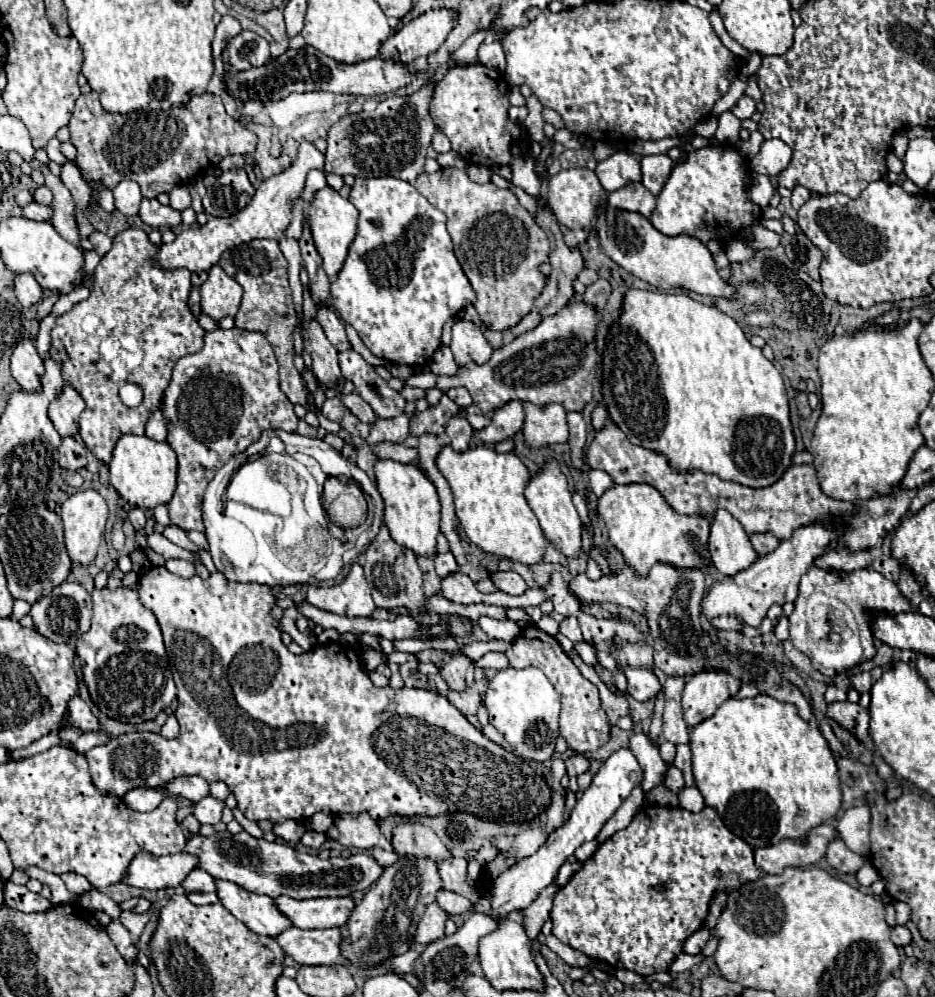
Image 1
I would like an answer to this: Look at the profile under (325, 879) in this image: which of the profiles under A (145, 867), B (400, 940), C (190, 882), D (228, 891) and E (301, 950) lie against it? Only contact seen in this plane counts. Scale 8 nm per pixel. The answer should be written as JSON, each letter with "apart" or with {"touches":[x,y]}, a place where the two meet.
{"A":{"touches":[195,856]},"B":{"touches":[377,879]},"C":{"touches":[208,873]},"D":{"touches":[245,888]},"E":"apart"}

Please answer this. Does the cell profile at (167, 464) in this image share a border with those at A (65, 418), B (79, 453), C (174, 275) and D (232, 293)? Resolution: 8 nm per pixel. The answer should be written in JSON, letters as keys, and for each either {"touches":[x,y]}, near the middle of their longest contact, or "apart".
{"A":"apart","B":"apart","C":{"touches":[119,438]},"D":"apart"}

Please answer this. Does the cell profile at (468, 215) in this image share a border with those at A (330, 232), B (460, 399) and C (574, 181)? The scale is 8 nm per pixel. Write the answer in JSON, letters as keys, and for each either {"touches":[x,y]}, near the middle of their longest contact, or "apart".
{"A":"apart","B":"apart","C":"apart"}

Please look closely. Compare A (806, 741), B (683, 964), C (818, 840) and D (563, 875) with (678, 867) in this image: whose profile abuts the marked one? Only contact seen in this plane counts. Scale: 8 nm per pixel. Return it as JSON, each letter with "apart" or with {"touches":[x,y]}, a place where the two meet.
{"A":{"touches":[728,828]},"B":{"touches":[675,959]},"C":{"touches":[756,864]},"D":{"touches":[572,874]}}

